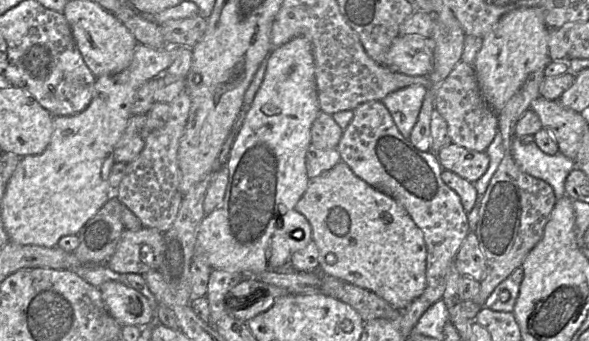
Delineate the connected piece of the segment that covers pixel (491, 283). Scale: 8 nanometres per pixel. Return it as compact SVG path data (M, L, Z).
M544 70L530 74L521 89L498 113L498 131L502 135L504 157L482 197L476 227L476 235L486 259L486 271L480 281L480 291L473 300L481 307L495 288L522 266L525 257L542 238L544 227L557 200L553 188L547 182L519 168L512 152L517 121L530 109L531 102L540 96Z

